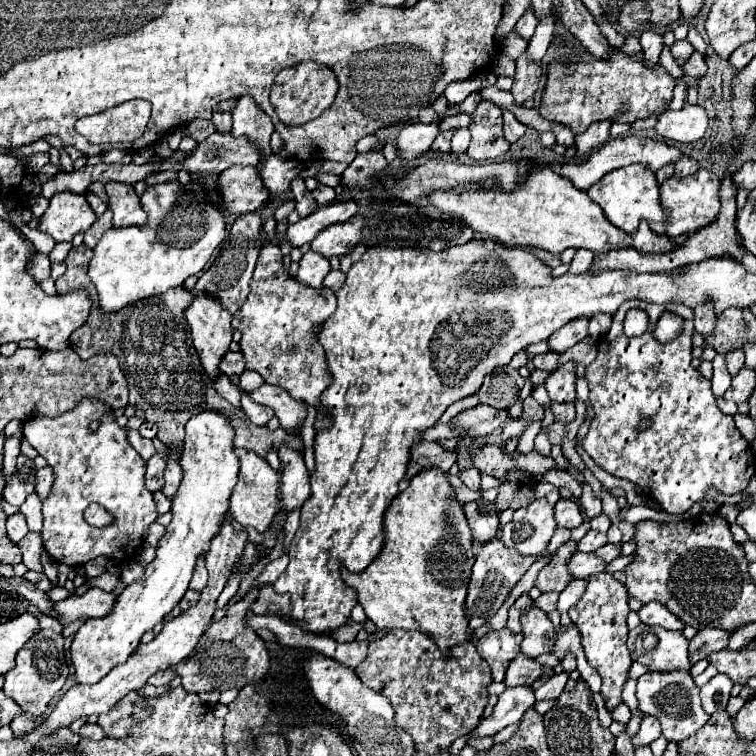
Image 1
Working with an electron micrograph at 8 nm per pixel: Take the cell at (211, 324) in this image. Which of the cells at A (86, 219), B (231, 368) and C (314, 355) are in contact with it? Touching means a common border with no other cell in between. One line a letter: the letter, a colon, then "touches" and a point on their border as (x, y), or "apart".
A: apart
B: touches (220, 361)
C: touches (231, 323)

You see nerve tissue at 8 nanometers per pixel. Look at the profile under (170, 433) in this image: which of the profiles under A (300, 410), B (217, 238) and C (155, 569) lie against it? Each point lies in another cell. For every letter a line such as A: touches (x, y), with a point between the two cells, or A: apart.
A: touches (288, 432)
B: touches (134, 302)
C: touches (219, 415)

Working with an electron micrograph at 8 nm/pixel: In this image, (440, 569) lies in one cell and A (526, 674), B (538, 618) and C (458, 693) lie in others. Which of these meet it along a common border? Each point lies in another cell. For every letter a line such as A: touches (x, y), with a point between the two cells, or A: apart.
A: apart
B: apart
C: touches (432, 640)

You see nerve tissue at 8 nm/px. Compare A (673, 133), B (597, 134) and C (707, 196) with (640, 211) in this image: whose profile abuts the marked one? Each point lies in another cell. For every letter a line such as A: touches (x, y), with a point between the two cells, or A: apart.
A: apart
B: apart
C: touches (662, 208)

